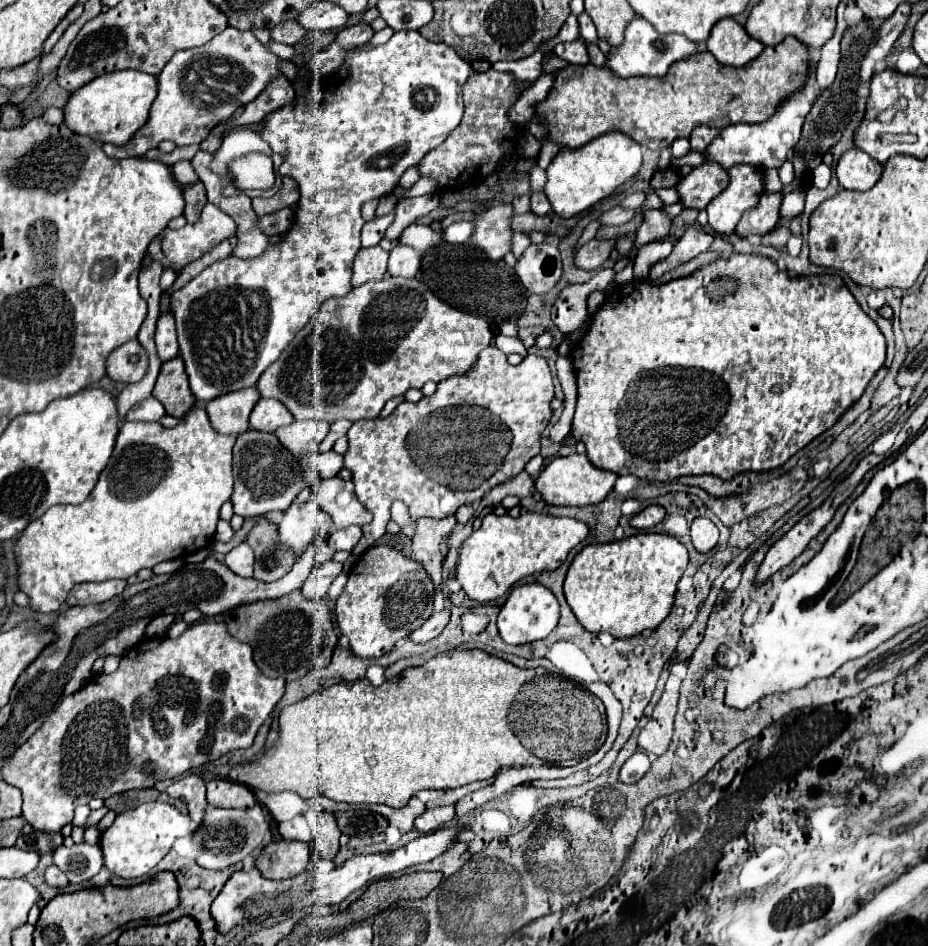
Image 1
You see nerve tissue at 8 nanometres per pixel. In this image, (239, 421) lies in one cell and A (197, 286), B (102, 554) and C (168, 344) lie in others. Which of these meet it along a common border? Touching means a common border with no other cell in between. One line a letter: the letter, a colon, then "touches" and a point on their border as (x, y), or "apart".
A: touches (229, 393)
B: touches (212, 426)
C: apart

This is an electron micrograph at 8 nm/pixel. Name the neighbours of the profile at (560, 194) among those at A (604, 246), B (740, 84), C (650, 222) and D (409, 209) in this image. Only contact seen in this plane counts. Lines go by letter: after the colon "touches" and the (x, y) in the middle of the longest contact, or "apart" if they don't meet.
A: apart
B: touches (606, 132)
C: apart
D: apart

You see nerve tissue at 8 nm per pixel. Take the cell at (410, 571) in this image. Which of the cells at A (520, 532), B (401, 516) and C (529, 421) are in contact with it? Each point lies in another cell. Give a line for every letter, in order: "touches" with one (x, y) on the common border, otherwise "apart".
A: apart
B: apart
C: touches (365, 551)

